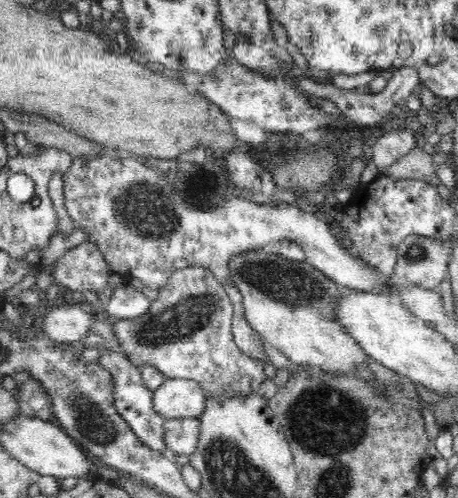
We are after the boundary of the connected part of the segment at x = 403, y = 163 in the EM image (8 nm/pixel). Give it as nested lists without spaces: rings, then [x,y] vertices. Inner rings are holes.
[[[415,147],[410,153],[396,160],[393,166],[387,167],[385,172],[379,171],[378,177],[387,177],[393,180],[423,180],[436,187],[439,185],[439,180],[435,175],[437,167],[435,167],[431,156]]]

